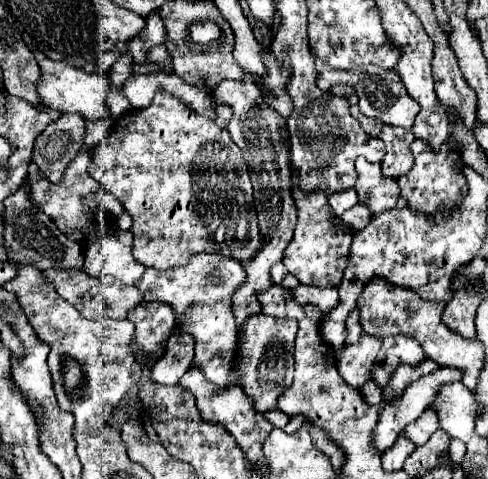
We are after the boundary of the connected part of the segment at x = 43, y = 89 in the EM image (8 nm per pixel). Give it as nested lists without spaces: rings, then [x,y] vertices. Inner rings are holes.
[[[41,60],[39,62],[41,68],[41,78],[37,84],[37,96],[39,100],[47,106],[47,108],[55,108],[63,114],[73,112],[73,114],[81,114],[87,120],[97,120],[97,118],[109,118],[107,112],[107,80],[101,74],[95,72],[85,72],[83,68],[65,64],[65,62],[55,62],[55,60]]]

